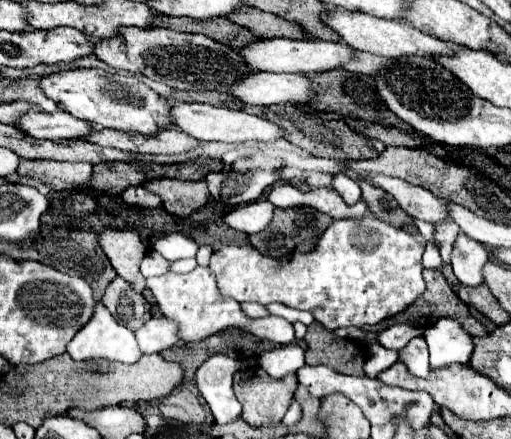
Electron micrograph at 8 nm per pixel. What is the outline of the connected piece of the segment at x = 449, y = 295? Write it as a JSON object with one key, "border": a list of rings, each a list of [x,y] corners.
{"border":[[[423,270],[423,278],[425,278],[425,282],[427,282],[427,290],[425,290],[407,310],[403,310],[401,314],[391,316],[391,318],[387,318],[387,320],[375,324],[375,326],[373,326],[375,332],[383,332],[385,328],[389,328],[389,326],[393,326],[393,324],[431,326],[431,324],[435,324],[439,318],[453,318],[453,320],[457,320],[457,322],[459,322],[469,334],[473,334],[473,336],[485,336],[485,334],[487,334],[487,330],[469,314],[469,308],[467,308],[467,306],[457,298],[457,294],[449,288],[447,280],[443,278],[443,274],[441,274],[439,270]]]}

